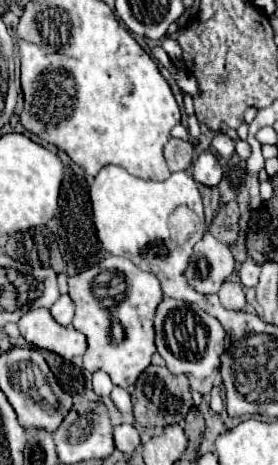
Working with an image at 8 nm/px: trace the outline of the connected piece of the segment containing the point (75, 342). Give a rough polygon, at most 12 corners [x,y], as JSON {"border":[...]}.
{"border":[[45,308],[19,320],[27,344],[63,360],[83,356],[87,340]]}

